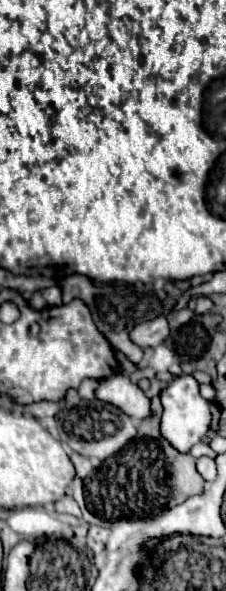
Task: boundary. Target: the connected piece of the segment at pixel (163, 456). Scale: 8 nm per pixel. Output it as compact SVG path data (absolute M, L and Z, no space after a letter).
M152 398L152 412L138 424L138 434L120 452L104 460L100 468L92 470L88 486L84 490L86 508L100 522L116 522L120 518L150 518L182 504L188 496L202 492L204 480L196 470L196 460L190 454L182 454L170 446L170 442L160 434L160 414L162 404Z

